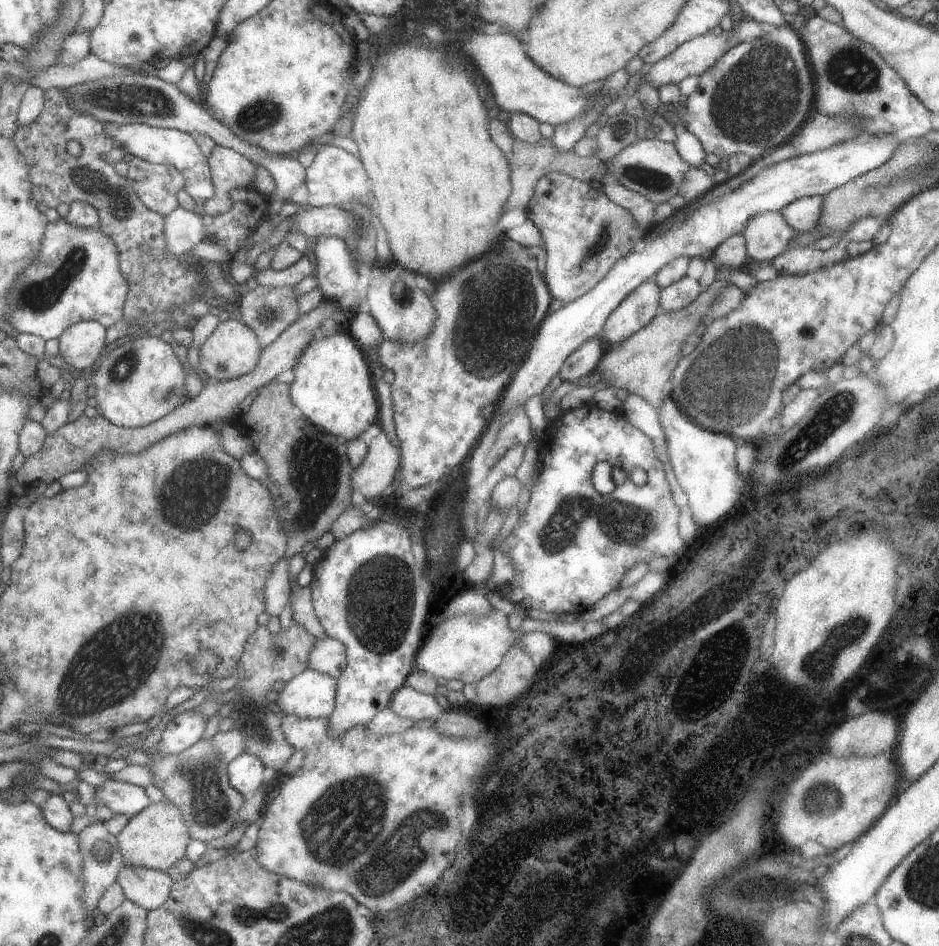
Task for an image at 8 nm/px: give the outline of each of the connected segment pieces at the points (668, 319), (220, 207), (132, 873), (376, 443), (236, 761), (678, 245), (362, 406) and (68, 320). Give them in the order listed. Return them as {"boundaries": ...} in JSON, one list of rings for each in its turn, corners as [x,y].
{"boundaries":[[[[724,275],[723,278],[716,278],[711,284],[697,294],[693,302],[689,302],[685,308],[679,308],[677,312],[665,312],[657,315],[649,324],[641,330],[637,330],[627,340],[612,346],[601,356],[595,370],[599,372],[603,382],[609,382],[609,388],[613,391],[623,388],[628,394],[635,394],[643,398],[653,408],[659,408],[663,396],[667,394],[669,378],[677,362],[683,358],[681,346],[689,334],[695,332],[699,322],[703,320],[705,312],[709,310],[715,296],[725,288],[731,286],[730,279]]],[[[215,145],[206,160],[215,194],[209,200],[205,200],[202,206],[205,214],[213,216],[225,211],[229,205],[228,192],[232,188],[256,190],[256,186],[253,186],[253,174],[257,172],[257,167],[241,154],[227,147]]],[[[122,865],[115,881],[127,900],[145,910],[161,906],[167,900],[173,883],[166,872]]],[[[380,432],[366,444],[367,452],[349,477],[352,496],[372,500],[383,494],[397,470],[400,452],[385,433]]],[[[245,753],[230,760],[225,767],[229,786],[246,797],[251,796],[263,784],[268,773],[255,756]]],[[[865,134],[861,137],[860,144],[839,141],[833,145],[835,146],[831,145],[831,148],[817,150],[815,154],[811,152],[797,155],[769,164],[767,168],[751,176],[749,182],[741,184],[741,188],[737,186],[735,190],[721,194],[715,200],[697,206],[687,216],[683,214],[683,218],[681,216],[675,218],[673,224],[671,222],[669,226],[665,224],[663,230],[659,232],[648,232],[640,245],[630,250],[625,258],[616,260],[615,264],[607,270],[607,274],[591,290],[547,315],[533,336],[529,352],[511,376],[509,384],[503,388],[499,400],[495,402],[493,414],[485,424],[480,437],[485,436],[490,425],[500,423],[510,411],[519,410],[530,397],[545,389],[557,375],[567,356],[575,348],[579,348],[582,342],[598,333],[605,318],[611,314],[611,310],[618,302],[623,300],[633,288],[637,288],[641,282],[651,279],[663,264],[667,264],[669,260],[677,256],[700,257],[705,250],[713,251],[727,236],[741,234],[745,224],[753,216],[757,216],[757,213],[777,212],[789,202],[793,202],[795,198],[803,198],[803,196],[821,195],[823,197],[829,190],[883,164],[896,150],[898,143],[897,138],[893,138],[893,134],[881,136],[881,138]]],[[[347,331],[311,338],[297,356],[289,400],[309,422],[335,436],[340,443],[362,436],[368,426],[378,422],[379,402],[369,379],[358,344]]],[[[60,218],[58,222],[47,223],[37,256],[23,268],[5,294],[5,322],[19,333],[33,334],[44,341],[57,338],[65,328],[79,321],[95,321],[108,327],[118,318],[127,296],[127,282],[117,266],[117,255],[111,240],[97,227],[79,228],[69,226]]]]}

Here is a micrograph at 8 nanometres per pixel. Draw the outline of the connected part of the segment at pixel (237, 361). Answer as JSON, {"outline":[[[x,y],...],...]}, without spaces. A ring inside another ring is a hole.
{"outline":[[[225,319],[220,321],[203,340],[203,344],[197,347],[197,366],[192,370],[199,376],[211,377],[215,381],[239,378],[253,370],[260,352],[261,346],[257,344],[255,334],[247,326],[243,326],[238,319]]]}

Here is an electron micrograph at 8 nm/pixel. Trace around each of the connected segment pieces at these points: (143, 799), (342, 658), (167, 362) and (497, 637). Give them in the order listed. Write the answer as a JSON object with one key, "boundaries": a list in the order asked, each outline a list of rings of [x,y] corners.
{"boundaries":[[[[108,777],[99,788],[94,789],[92,800],[95,804],[109,808],[113,814],[127,816],[129,819],[150,803],[143,787]]],[[[325,637],[321,640],[313,638],[313,646],[307,652],[307,668],[317,670],[321,674],[329,674],[337,678],[346,663],[345,645],[340,640]]],[[[159,332],[144,337],[133,335],[119,344],[112,345],[104,354],[101,364],[93,373],[89,383],[88,395],[93,396],[93,400],[97,402],[95,404],[97,415],[107,422],[127,428],[142,427],[155,422],[182,403],[181,397],[186,395],[183,383],[185,375],[181,358],[174,354],[171,344],[167,344],[159,338]]],[[[492,607],[489,614],[483,618],[465,614],[443,620],[433,626],[423,638],[413,658],[413,669],[427,672],[435,678],[455,679],[464,683],[477,682],[501,662],[505,652],[513,644],[513,638],[519,633],[509,629],[505,614]]]]}

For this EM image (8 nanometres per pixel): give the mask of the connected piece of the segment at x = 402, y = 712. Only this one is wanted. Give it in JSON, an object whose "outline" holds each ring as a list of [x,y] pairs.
{"outline":[[[405,685],[399,686],[391,695],[388,707],[397,716],[409,718],[413,722],[427,718],[436,719],[443,711],[434,695],[417,692]]]}

